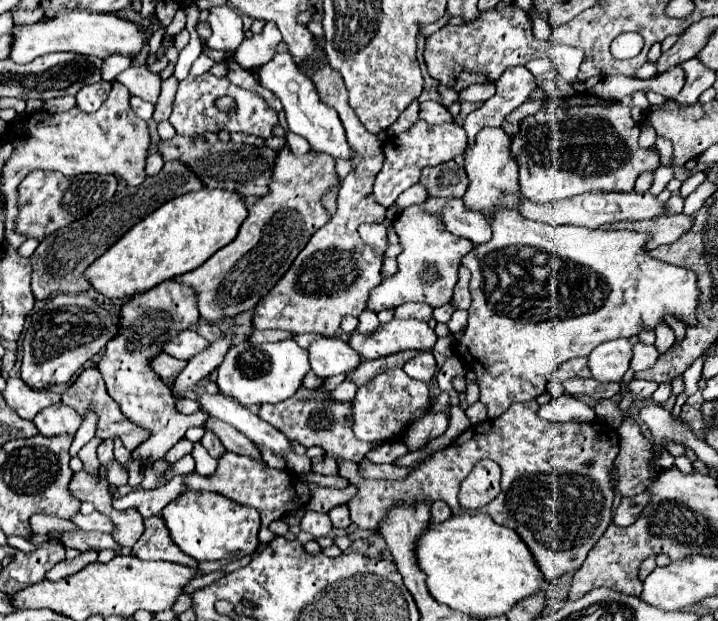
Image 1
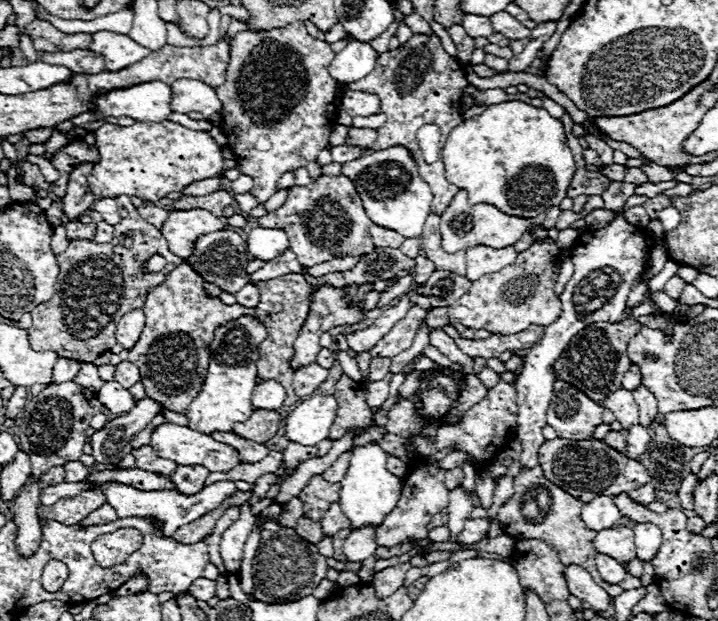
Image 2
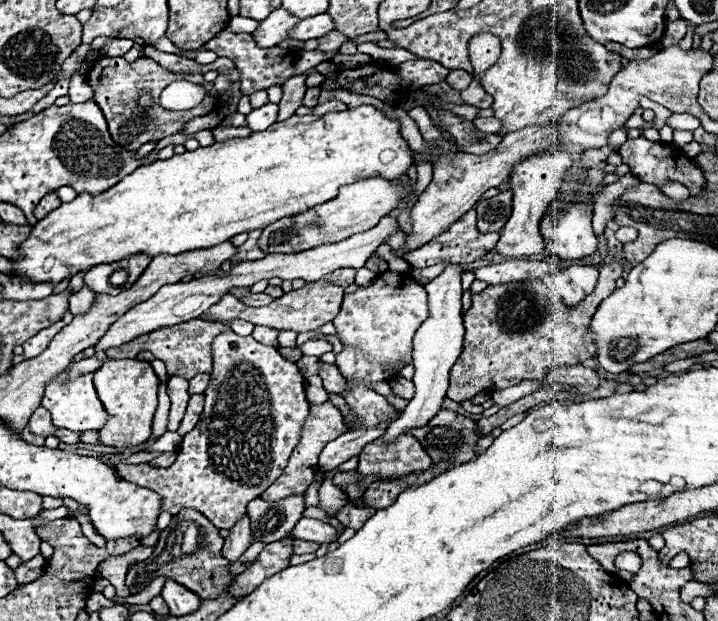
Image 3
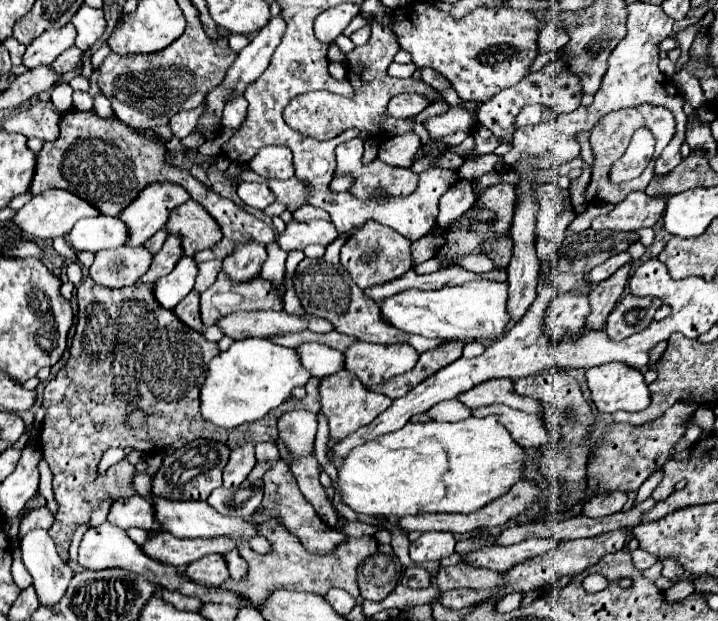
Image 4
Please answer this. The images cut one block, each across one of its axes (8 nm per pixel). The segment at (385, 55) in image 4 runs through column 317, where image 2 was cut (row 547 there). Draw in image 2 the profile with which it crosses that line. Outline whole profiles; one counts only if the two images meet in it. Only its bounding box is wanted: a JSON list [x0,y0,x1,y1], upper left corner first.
[94,528,142,566]

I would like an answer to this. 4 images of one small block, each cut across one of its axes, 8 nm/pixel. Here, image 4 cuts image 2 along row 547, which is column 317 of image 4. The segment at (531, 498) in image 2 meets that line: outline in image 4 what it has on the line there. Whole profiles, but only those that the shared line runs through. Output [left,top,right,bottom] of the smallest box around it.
[222,520,378,604]

